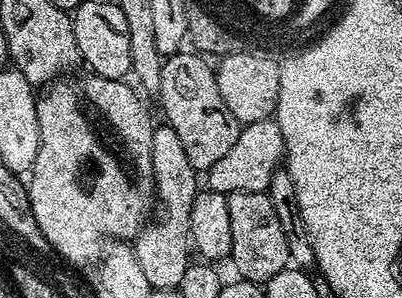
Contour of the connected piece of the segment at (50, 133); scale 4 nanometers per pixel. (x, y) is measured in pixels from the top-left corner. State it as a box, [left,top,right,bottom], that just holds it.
[26,72,156,266]

